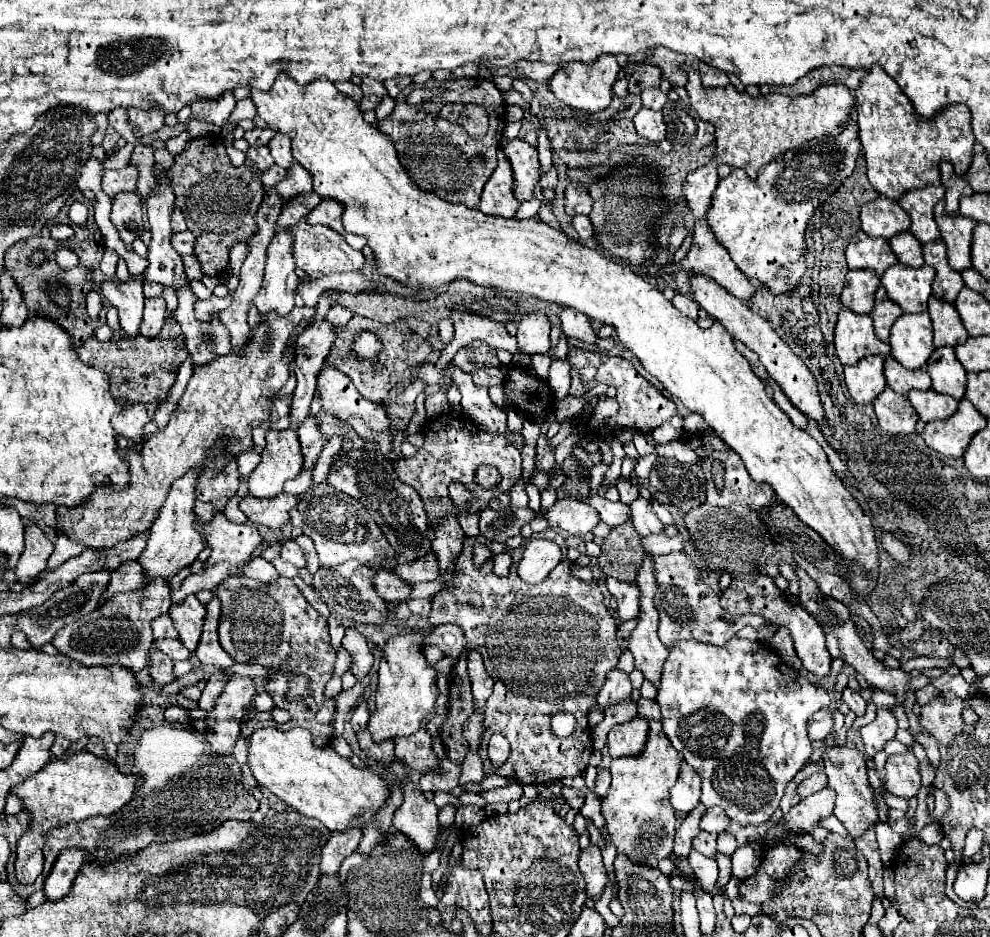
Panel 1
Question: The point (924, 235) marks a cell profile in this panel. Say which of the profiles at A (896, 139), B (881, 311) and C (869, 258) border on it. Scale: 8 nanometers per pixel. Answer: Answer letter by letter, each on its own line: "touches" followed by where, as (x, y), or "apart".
A: touches (920, 188)
B: apart
C: apart

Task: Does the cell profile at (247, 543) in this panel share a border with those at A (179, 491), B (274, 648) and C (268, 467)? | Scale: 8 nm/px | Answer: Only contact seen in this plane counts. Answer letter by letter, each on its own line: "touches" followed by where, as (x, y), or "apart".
A: touches (202, 534)
B: touches (224, 580)
C: apart

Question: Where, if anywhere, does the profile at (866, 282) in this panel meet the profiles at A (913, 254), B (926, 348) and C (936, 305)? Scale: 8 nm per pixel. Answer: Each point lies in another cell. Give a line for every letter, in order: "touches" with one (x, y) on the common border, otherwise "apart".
A: apart
B: apart
C: apart

